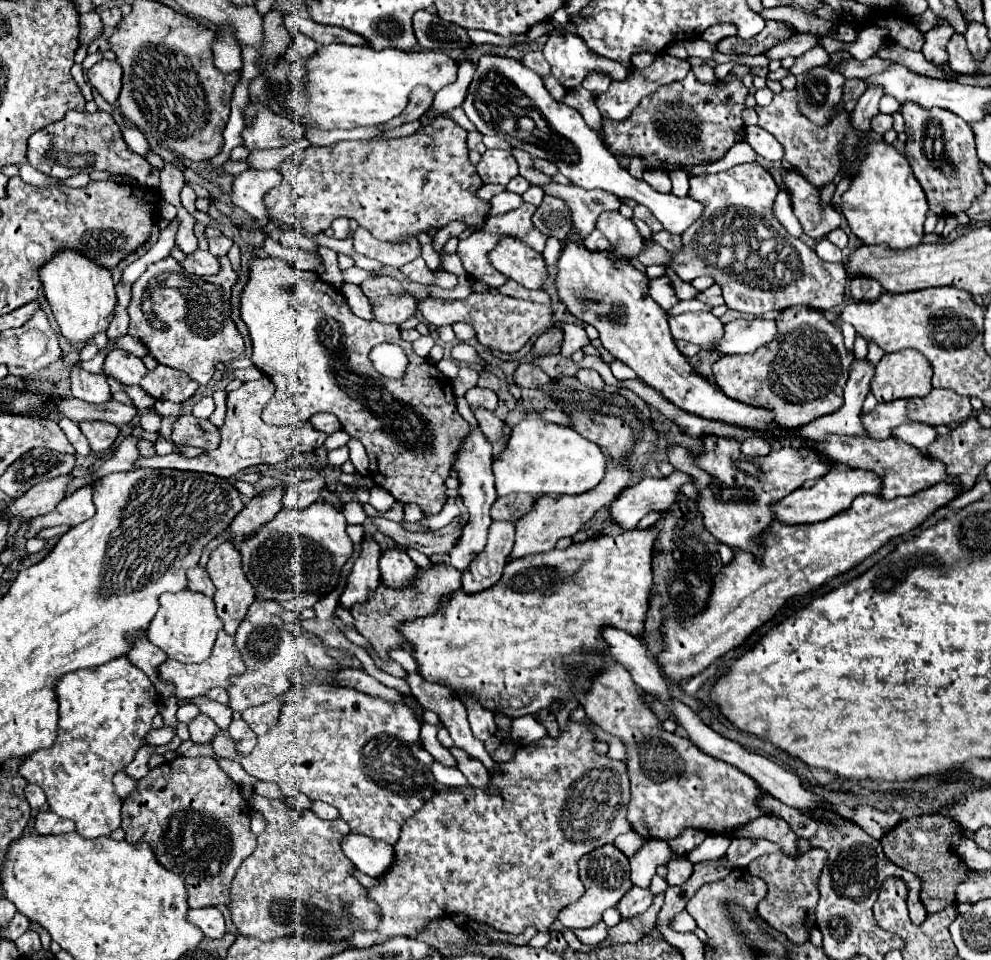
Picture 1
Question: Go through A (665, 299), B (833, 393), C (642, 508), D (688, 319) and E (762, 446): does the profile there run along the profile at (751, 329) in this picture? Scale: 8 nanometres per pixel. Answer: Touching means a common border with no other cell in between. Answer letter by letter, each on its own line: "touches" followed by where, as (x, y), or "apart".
A: apart
B: touches (757, 348)
C: apart
D: touches (721, 337)
E: apart

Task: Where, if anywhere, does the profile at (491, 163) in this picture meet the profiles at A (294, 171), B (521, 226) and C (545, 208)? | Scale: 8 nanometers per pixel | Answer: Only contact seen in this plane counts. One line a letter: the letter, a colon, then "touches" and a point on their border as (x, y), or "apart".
A: touches (478, 175)
B: apart
C: apart

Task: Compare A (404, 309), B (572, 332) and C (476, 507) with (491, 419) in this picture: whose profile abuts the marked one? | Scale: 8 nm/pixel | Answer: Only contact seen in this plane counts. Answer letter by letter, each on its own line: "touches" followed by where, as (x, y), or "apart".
A: apart
B: apart
C: touches (486, 437)

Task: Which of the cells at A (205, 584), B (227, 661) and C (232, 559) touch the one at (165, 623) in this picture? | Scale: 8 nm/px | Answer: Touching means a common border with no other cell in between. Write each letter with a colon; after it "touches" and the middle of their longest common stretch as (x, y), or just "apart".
A: touches (200, 592)
B: touches (203, 660)
C: touches (216, 614)

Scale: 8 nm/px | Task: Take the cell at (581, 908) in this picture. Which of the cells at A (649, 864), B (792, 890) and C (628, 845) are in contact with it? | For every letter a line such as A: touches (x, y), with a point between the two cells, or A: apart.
A: touches (629, 873)
B: apart
C: touches (621, 851)

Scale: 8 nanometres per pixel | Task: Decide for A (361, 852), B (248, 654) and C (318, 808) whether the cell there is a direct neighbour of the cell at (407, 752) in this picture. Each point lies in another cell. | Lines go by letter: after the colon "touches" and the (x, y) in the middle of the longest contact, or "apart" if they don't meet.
A: touches (372, 838)
B: touches (291, 676)
C: touches (329, 804)

